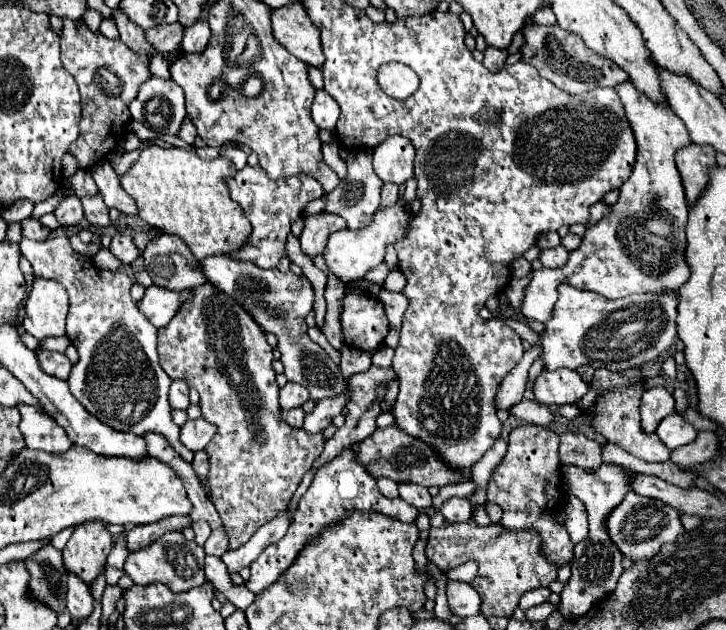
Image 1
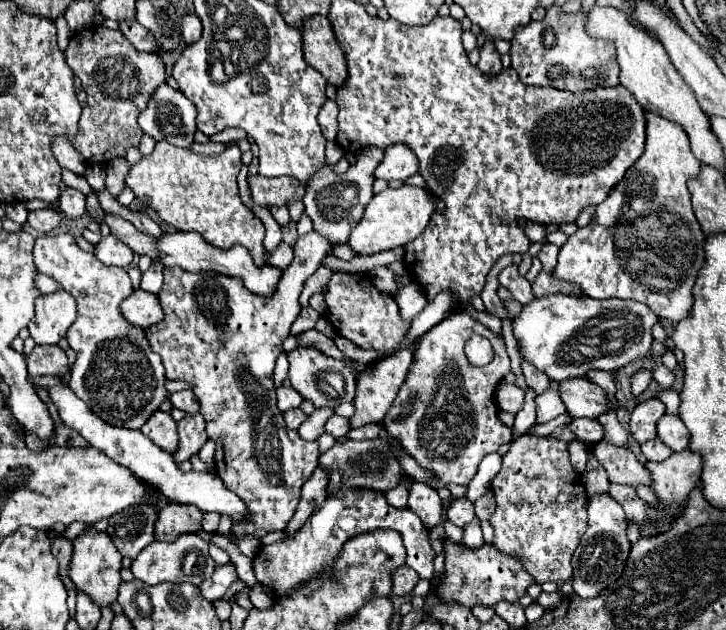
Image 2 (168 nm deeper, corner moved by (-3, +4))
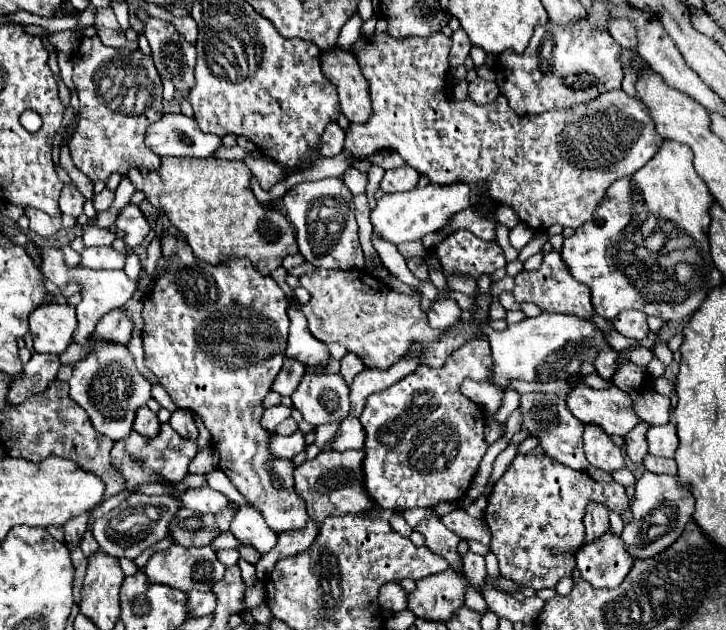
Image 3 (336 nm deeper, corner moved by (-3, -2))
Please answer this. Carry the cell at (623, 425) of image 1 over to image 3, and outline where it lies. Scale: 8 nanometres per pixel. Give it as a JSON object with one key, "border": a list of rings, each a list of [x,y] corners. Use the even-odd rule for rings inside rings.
{"border":[[[647,454],[645,460],[643,460],[643,466],[645,466],[649,472],[655,472],[655,474],[671,474],[671,476],[677,474],[675,460],[671,460],[671,458],[659,458],[659,456]]]}

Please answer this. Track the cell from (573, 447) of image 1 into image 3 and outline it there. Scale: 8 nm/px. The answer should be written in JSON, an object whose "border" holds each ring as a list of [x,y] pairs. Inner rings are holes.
{"border":[[[589,504],[585,514],[585,544],[599,540],[609,530],[609,514],[607,508],[601,508],[601,504]]]}

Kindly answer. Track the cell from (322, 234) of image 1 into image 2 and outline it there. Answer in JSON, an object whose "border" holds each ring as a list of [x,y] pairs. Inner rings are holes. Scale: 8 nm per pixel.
{"border":[[[311,230],[301,236],[295,250],[295,260],[285,268],[277,298],[259,298],[249,294],[237,278],[225,278],[209,272],[185,272],[177,268],[165,268],[165,282],[157,294],[165,310],[163,322],[149,326],[149,344],[153,352],[163,358],[163,366],[169,380],[185,380],[193,384],[193,392],[199,398],[201,414],[207,422],[207,434],[217,444],[215,472],[221,476],[225,486],[235,492],[247,506],[247,518],[233,524],[233,534],[263,538],[273,530],[285,530],[301,494],[301,484],[319,466],[319,444],[317,440],[303,440],[297,430],[289,430],[283,422],[283,412],[277,408],[273,368],[277,356],[283,352],[281,344],[289,336],[289,328],[301,312],[299,296],[309,276],[317,272],[323,260],[329,256],[333,244],[329,238]]]}

